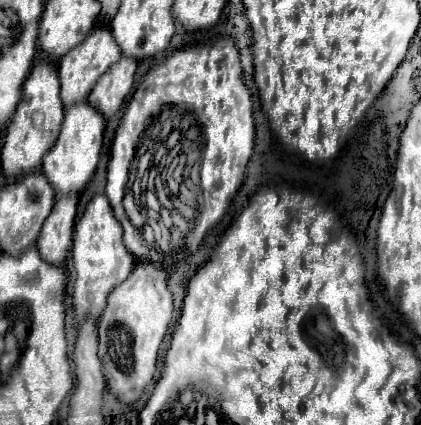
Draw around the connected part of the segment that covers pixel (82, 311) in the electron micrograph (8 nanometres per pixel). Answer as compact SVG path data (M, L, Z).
M104 194L94 196L86 206L82 218L76 222L74 242L70 252L76 268L76 286L72 294L76 322L80 322L86 316L98 318L100 312L104 310L106 296L126 280L128 272L134 266L134 256L122 242L122 226L116 220L112 206L108 204L108 198Z

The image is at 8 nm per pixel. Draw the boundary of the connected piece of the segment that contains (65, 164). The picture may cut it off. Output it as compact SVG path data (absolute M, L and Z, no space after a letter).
M86 100L64 108L64 122L62 122L60 136L56 138L54 146L48 150L48 154L42 160L42 172L52 184L56 196L76 194L84 190L84 186L92 180L100 158L104 124L106 124L104 114L96 112L96 108L92 108Z

